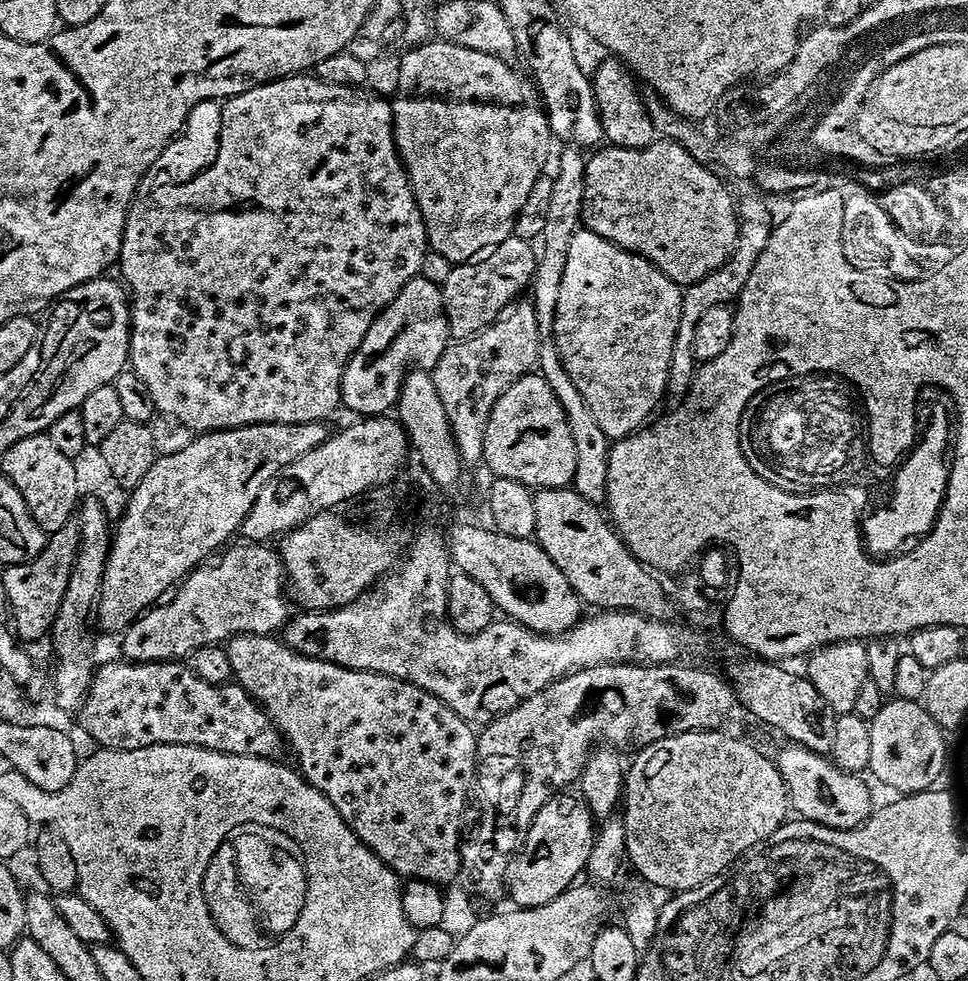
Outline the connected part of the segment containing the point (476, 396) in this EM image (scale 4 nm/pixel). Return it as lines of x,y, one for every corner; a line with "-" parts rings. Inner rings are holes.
524,298
512,304
488,328
484,328
471,340
449,343
448,349
442,354
438,366
431,373
431,387
438,394
442,410
452,425
452,436
456,439
456,446
465,465
480,464
484,455
484,431
488,425
488,415
492,412
498,398
514,386
514,382
529,375
540,362
540,323
536,313
535,303

